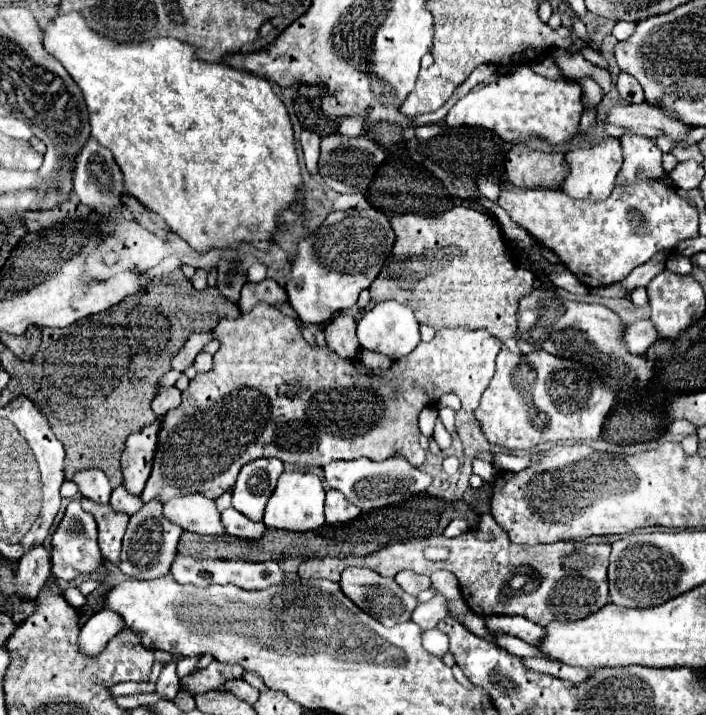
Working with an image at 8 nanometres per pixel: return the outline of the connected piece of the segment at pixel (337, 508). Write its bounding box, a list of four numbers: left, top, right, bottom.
[326,489,360,523]

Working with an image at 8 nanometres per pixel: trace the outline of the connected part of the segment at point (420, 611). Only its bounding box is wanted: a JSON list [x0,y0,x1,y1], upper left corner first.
[412,595,448,627]

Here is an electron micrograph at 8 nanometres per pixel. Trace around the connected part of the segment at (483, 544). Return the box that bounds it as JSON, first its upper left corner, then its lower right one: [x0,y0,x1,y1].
[298,513,610,627]

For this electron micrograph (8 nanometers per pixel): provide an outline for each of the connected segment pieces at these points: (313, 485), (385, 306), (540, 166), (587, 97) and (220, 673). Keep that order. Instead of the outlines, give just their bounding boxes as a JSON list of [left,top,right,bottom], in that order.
[[264,471,324,531],[358,301,420,361],[504,143,568,189],[578,77,602,107],[180,661,244,693]]

